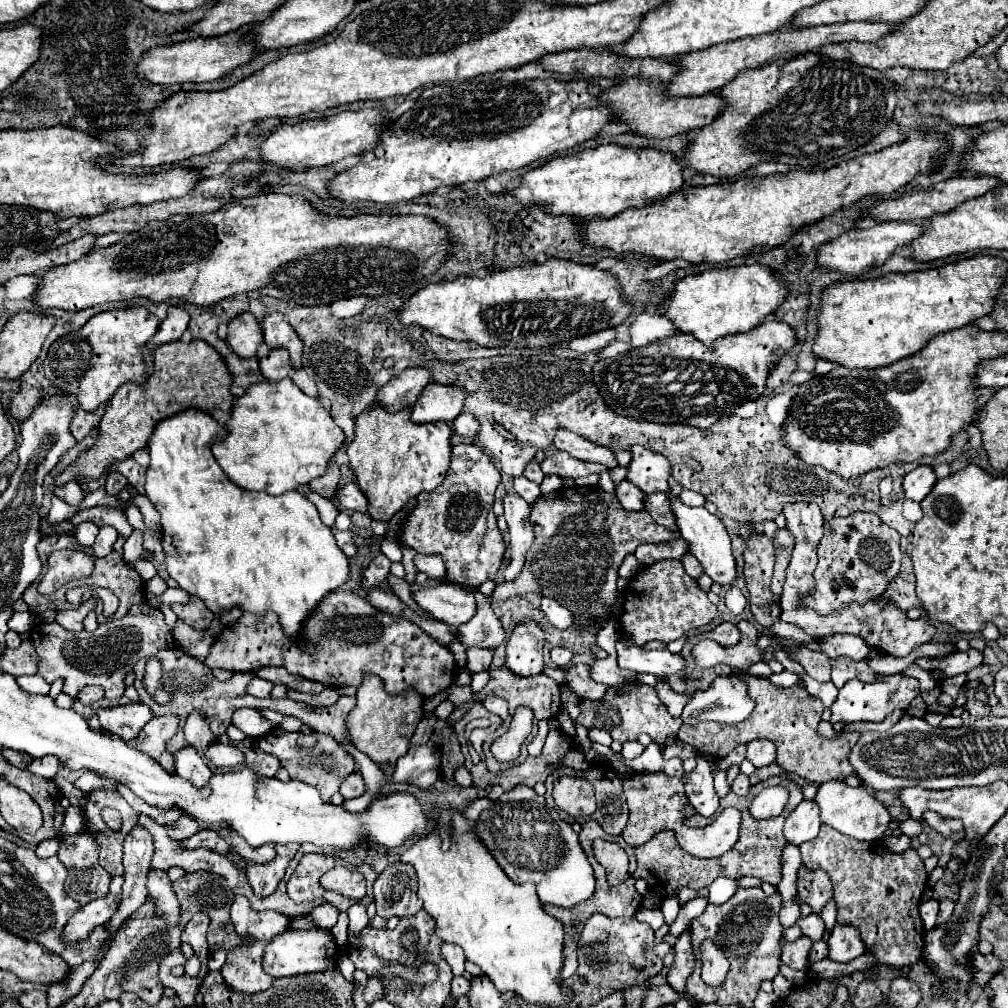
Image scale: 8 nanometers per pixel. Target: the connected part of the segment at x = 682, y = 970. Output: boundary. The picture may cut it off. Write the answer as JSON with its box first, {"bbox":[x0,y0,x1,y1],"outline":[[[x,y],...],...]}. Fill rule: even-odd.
{"bbox":[668,932,696,994],"outline":[[[684,932],[678,942],[676,942],[676,960],[674,960],[674,966],[668,970],[668,984],[678,992],[678,994],[684,994],[686,990],[686,980],[688,976],[692,974],[694,970],[694,964],[696,964],[696,958],[694,958],[694,952],[692,952],[692,944],[690,944],[690,934]]]}

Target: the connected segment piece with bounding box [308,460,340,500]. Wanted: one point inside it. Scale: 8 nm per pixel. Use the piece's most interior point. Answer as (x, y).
(326, 486)

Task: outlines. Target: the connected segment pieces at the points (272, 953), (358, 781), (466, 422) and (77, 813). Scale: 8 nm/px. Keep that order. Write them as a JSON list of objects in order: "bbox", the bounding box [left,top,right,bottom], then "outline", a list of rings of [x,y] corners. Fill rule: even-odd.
[{"bbox":[264,928,338,978],"outline":[[[288,928],[280,936],[276,936],[264,950],[264,972],[274,978],[296,976],[296,974],[306,974],[306,972],[324,972],[324,970],[334,968],[336,962],[338,962],[338,946],[330,930],[292,930]]]},{"bbox":[340,772,366,798],"outline":[[[354,772],[352,776],[348,776],[340,786],[340,794],[344,798],[358,798],[364,792],[366,792],[366,788],[364,788],[364,780],[362,780],[360,772]]]},{"bbox":[452,412,480,436],"outline":[[[462,412],[454,422],[452,422],[452,430],[462,434],[462,436],[476,436],[480,430],[480,422],[476,420],[476,416],[472,416],[470,412]]]},{"bbox":[62,806,84,836],"outline":[[[70,806],[64,814],[64,826],[62,826],[62,834],[64,836],[74,836],[80,834],[84,828],[84,814],[80,808]]]}]

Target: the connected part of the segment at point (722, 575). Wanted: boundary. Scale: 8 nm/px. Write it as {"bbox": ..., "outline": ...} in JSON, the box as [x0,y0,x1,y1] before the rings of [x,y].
{"bbox":[670,496,736,584],"outline":[[[670,496],[670,506],[676,518],[676,526],[680,528],[682,538],[690,544],[690,552],[698,558],[704,572],[718,584],[732,584],[736,578],[736,562],[730,550],[730,536],[722,524],[722,520],[710,514],[706,508],[690,508],[678,496]]]}

